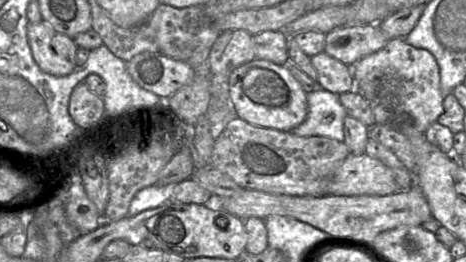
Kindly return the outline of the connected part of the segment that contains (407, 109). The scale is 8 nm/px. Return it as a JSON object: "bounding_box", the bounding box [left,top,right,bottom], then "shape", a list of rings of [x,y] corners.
{"bounding_box":[352,38,444,133],"shape":[[[394,38],[379,51],[360,59],[352,68],[355,89],[370,104],[376,124],[398,127],[403,122],[411,122],[421,133],[436,122],[443,113],[444,96],[440,88],[439,66],[434,56],[425,49],[415,48],[405,38]]]}

